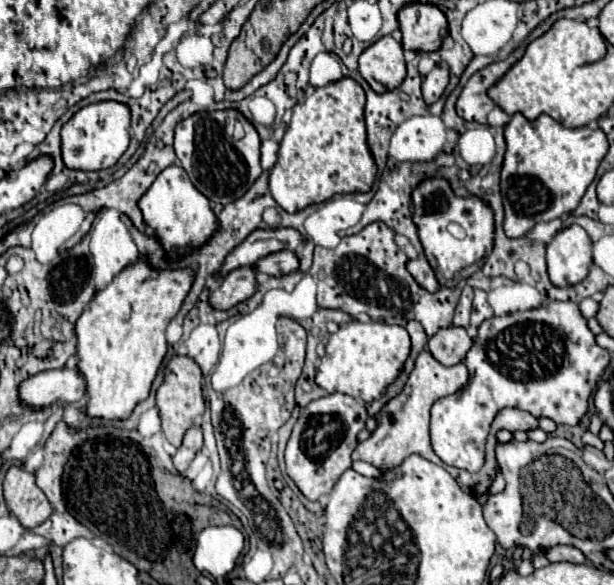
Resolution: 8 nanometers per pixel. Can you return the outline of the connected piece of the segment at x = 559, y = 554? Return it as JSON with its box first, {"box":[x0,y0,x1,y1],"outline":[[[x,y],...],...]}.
{"box":[544,546,586,564],"outline":[[[552,546],[550,550],[544,550],[544,556],[550,562],[576,562],[576,564],[586,562],[584,554],[574,546]]]}

